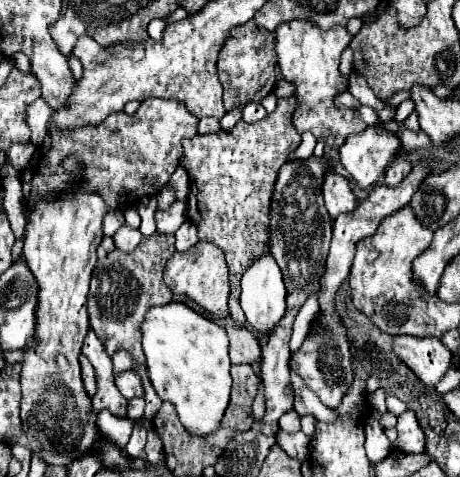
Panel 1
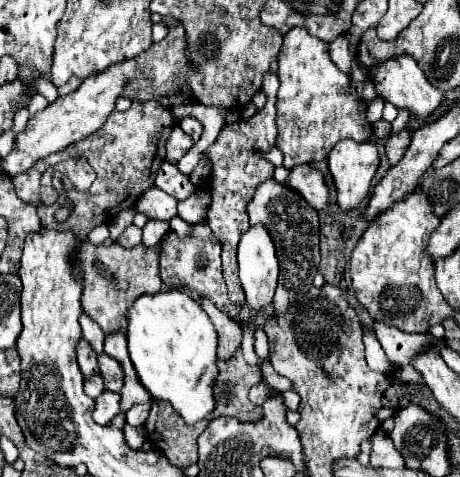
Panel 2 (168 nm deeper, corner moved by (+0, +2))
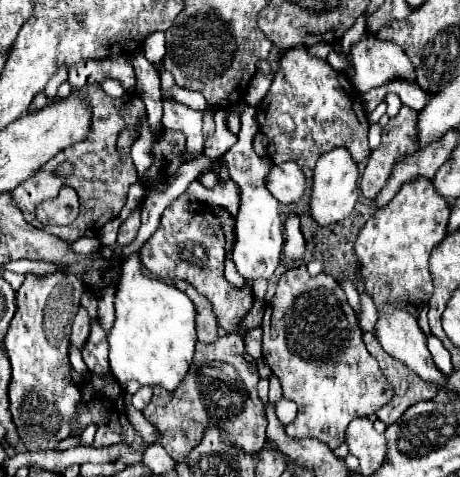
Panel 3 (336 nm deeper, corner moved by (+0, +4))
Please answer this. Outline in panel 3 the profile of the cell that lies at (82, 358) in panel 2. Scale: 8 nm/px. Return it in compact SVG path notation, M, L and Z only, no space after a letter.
M80 306L76 318L74 318L74 324L72 324L72 336L70 336L70 344L78 350L84 348L86 340L90 336L90 318L86 314L86 310Z

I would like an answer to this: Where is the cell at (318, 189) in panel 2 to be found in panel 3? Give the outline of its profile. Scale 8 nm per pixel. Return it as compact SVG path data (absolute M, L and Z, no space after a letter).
M286 162L282 166L274 166L268 186L278 202L294 204L306 192L306 176L296 162Z

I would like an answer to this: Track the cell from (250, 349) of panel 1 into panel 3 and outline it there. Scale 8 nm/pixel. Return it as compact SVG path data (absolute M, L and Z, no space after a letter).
M174 280L176 288L180 288L184 294L188 294L192 298L192 302L196 304L198 310L198 318L196 318L196 326L198 326L198 340L204 344L212 344L218 340L218 320L216 314L212 310L212 304L206 296L202 296L194 286L190 286L184 280Z

